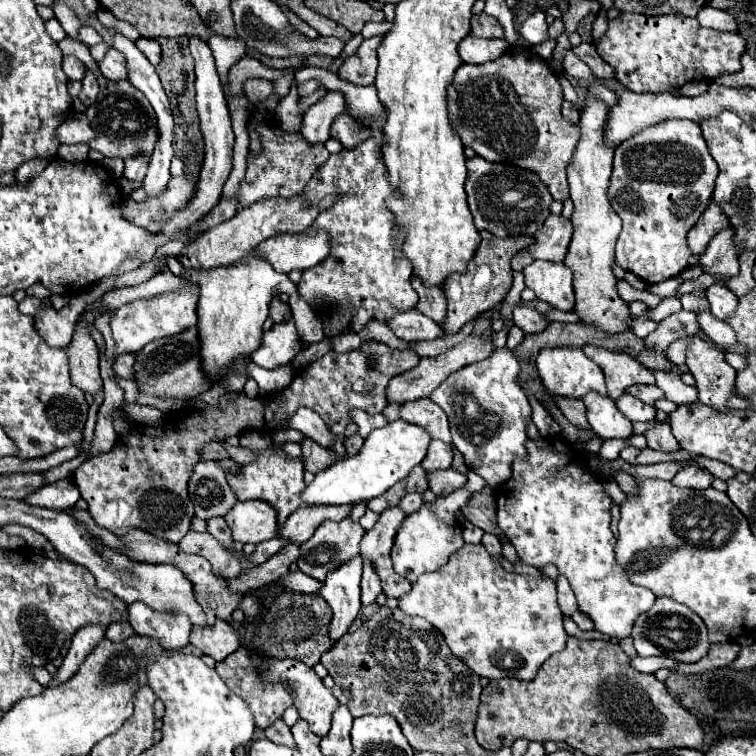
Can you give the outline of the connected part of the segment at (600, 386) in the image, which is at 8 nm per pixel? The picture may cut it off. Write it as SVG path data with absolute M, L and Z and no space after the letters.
M556 347L556 349L542 349L536 357L536 367L540 373L540 379L544 383L544 387L552 393L552 395L562 395L562 397L576 397L582 399L588 391L600 391L606 393L606 383L604 383L604 373L602 369L590 361L582 349L564 349L564 347Z

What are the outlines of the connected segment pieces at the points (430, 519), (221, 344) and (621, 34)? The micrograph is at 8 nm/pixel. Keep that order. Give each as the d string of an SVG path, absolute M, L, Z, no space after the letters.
M468 471L468 483L462 489L450 493L448 497L438 497L434 503L424 503L420 511L408 515L394 539L394 547L392 547L394 571L414 583L418 575L426 571L436 571L442 565L446 565L448 557L464 545L462 525L456 521L456 511L466 503L466 499L474 491L480 491L484 487L486 481L482 481L482 477L478 477L474 471Z
M254 253L228 267L192 271L192 279L196 279L200 285L198 333L202 341L202 369L216 381L228 373L230 363L238 355L250 357L250 353L258 349L262 325L268 319L270 301L280 293L294 293L294 289L297 291L296 284L288 275L278 273L268 261Z
M622 13L608 23L608 31L596 41L596 51L616 69L616 79L630 91L664 93L694 79L712 81L722 73L736 73L742 67L740 57L746 51L746 39L738 31L702 27L698 19L682 13L656 17Z

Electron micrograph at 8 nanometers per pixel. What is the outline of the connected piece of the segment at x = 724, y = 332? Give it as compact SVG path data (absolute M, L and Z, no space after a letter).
M700 311L698 313L698 323L714 343L726 345L726 347L736 343L736 337L734 337L734 331L730 329L730 325L726 325L724 321L718 321L710 311Z

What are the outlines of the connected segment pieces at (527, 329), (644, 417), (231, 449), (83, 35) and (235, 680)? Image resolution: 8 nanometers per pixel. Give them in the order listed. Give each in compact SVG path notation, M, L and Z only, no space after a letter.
M516 305L514 307L514 323L524 331L524 333L540 333L546 329L544 317L532 309L530 305Z
M624 393L620 399L616 399L618 409L630 419L630 421L654 421L656 417L656 407L642 403L638 397L634 399L632 395Z
M218 440L218 442L225 447L230 458L239 465L245 465L256 458L255 453L250 449L243 448L241 446L232 446L225 440Z
M82 27L82 31L80 31L80 39L86 43L86 45L96 45L96 43L100 43L102 41L102 35L94 29L94 27Z
M282 593L262 615L262 621L256 627L256 635L252 637L252 641L248 645L242 645L232 655L228 655L224 661L216 663L216 671L222 677L222 681L252 707L256 727L266 729L270 723L280 719L286 707L290 707L294 701L282 683L262 681L262 671L258 669L256 663L290 657L306 663L308 667L314 667L320 661L322 653L332 649L332 641L328 635L330 621L332 621L332 609L318 593L316 595Z

